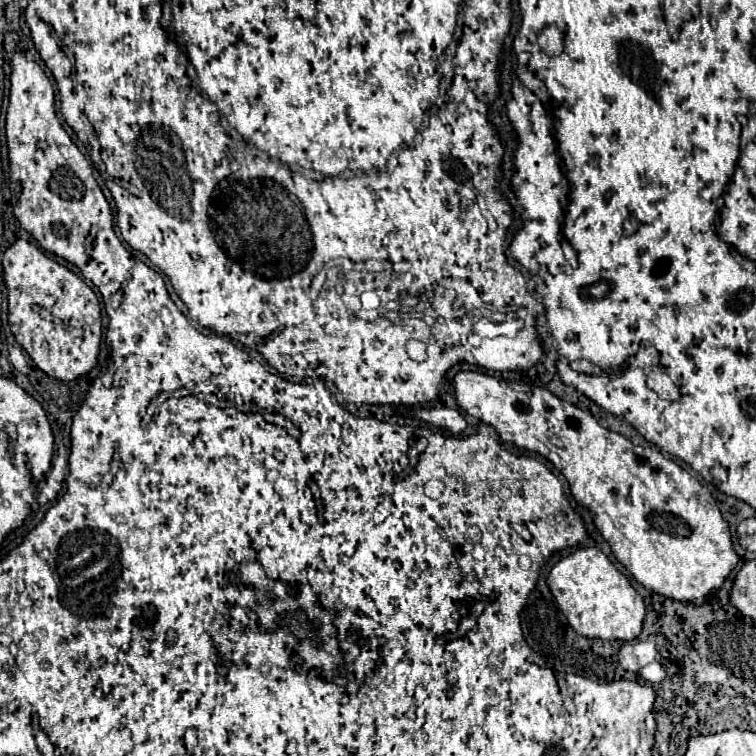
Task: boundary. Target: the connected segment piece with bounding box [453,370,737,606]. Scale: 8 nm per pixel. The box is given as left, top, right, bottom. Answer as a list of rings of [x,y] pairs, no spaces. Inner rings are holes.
[[[461,370],[453,376],[453,392],[457,404],[469,416],[479,418],[483,424],[491,426],[503,442],[541,454],[567,478],[571,496],[577,500],[579,506],[585,506],[593,512],[597,532],[601,532],[601,536],[609,542],[615,558],[641,586],[661,596],[685,600],[697,606],[715,596],[715,592],[725,582],[727,574],[737,564],[737,554],[733,550],[729,526],[723,520],[717,502],[697,482],[697,478],[681,470],[657,448],[643,448],[631,444],[625,436],[599,426],[591,412],[585,412],[565,400],[559,400],[545,388],[519,392],[503,380],[491,378],[481,372]]]

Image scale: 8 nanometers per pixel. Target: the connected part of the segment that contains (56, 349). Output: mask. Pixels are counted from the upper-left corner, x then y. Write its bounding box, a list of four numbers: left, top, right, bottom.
[3,240,101,380]

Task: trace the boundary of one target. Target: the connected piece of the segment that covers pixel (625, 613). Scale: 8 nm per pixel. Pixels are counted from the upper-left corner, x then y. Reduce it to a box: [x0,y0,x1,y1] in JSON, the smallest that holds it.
[547,548,645,640]

